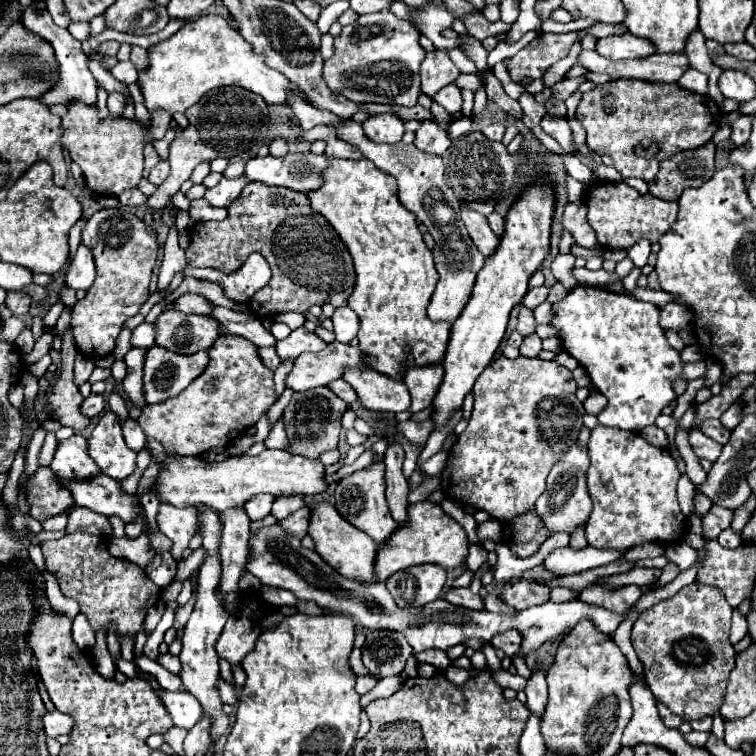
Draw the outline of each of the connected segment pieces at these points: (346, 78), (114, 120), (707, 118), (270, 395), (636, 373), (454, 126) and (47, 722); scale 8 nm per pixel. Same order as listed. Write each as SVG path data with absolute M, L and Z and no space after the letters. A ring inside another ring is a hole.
M381 10L359 16L357 24L349 24L333 42L335 54L323 64L323 80L333 94L341 94L351 102L379 102L395 106L415 106L419 88L419 64L425 50L419 46L419 32L407 22Z
M79 100L67 104L67 114L63 116L61 124L61 142L69 150L69 156L75 164L81 166L85 174L85 184L89 190L103 194L103 196L119 196L123 190L137 188L141 176L143 176L143 129L135 120L123 118L123 116L113 116L109 114L107 118L101 120L97 116L97 106L95 104L81 104Z
M611 80L597 84L593 90L583 94L577 106L577 118L587 132L589 150L599 156L611 156L615 168L623 176L641 178L645 182L655 178L659 162L675 156L677 152L707 144L721 126L721 116L721 108L709 96L683 90L677 84L641 80ZM651 140L659 146L655 160L637 158L633 148L637 144L647 146Z
M219 336L207 352L209 364L201 376L179 396L161 404L147 404L137 420L145 436L163 444L169 454L201 456L213 446L227 448L275 402L273 374L261 362L253 342L243 336Z
M577 286L553 304L549 326L559 332L557 338L563 350L583 366L595 388L609 400L597 416L599 424L639 432L651 426L661 410L677 400L673 386L681 378L685 362L667 344L655 304L599 286Z
M465 116L447 124L447 136L449 138L459 138L459 136L465 136L469 132L471 132L471 120Z
M53 710L43 716L43 726L45 726L45 734L49 738L57 738L61 734L69 734L69 730L73 728L73 720L71 720L71 716Z

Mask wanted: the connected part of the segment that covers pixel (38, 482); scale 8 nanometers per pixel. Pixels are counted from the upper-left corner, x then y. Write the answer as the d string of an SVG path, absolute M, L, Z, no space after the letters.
M39 467L25 484L19 484L19 490L27 492L29 516L39 522L59 512L67 512L73 506L73 498L65 492L65 488L61 488L61 484L57 484L55 472L50 467Z

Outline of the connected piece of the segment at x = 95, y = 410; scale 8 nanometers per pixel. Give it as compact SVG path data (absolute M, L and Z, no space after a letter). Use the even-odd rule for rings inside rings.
M91 394L81 404L81 414L87 418L95 418L105 410L105 398L101 394Z

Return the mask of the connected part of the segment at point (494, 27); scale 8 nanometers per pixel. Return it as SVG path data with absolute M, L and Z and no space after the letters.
M471 12L471 14L463 14L461 22L467 28L469 36L475 38L487 38L487 36L497 36L501 32L505 32L509 26L503 22L489 22L481 12Z

